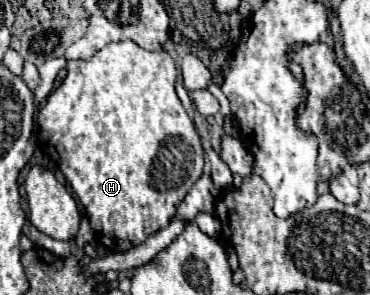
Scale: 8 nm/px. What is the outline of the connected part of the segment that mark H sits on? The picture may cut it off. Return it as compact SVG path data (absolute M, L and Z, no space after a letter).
M117 42L117 44L107 44L105 48L101 48L91 60L67 62L67 76L65 76L63 84L57 90L53 90L49 94L49 98L45 100L45 104L41 106L41 110L37 114L37 124L39 124L39 136L41 136L41 140L39 140L41 150L57 162L59 170L71 184L79 202L85 206L89 224L91 224L95 236L99 238L101 244L105 244L113 252L131 250L133 246L139 246L149 234L155 234L157 230L165 228L171 222L171 218L175 216L177 206L183 202L183 198L189 192L189 188L193 186L193 182L203 172L203 146L199 142L199 134L193 126L193 120L187 116L181 100L175 94L175 62L165 50L149 52L149 50L139 48L135 42Z

